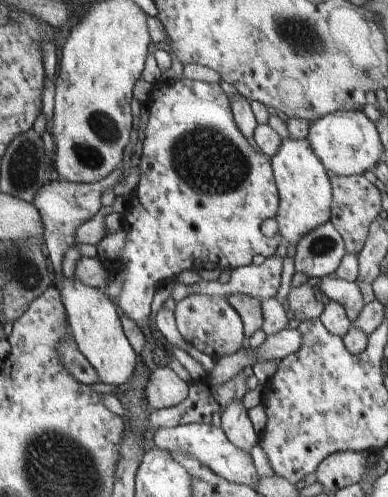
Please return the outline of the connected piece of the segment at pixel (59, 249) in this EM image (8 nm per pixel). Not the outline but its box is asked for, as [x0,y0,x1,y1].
[33,170,122,276]

